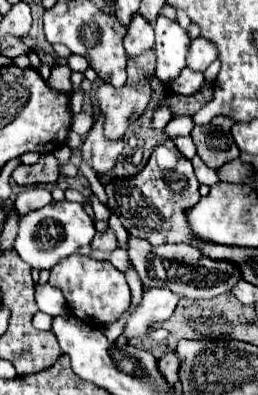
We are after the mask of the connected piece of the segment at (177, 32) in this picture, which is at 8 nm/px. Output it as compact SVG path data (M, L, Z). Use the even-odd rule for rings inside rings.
M158 17L154 23L156 52L156 77L164 83L174 81L178 73L186 67L186 53L190 47L190 37L186 31L166 17Z

